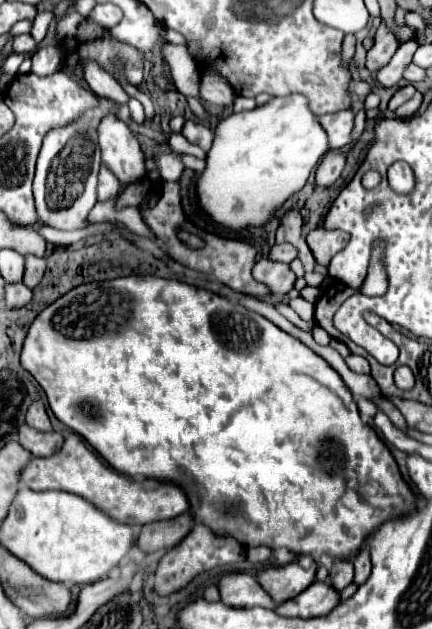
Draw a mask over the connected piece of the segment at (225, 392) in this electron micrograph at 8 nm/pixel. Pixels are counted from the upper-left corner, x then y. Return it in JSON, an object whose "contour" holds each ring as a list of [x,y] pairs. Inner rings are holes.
{"contour":[[[130,275],[112,281],[80,285],[64,297],[56,299],[36,317],[24,341],[20,361],[24,369],[28,369],[46,391],[54,415],[64,425],[80,433],[116,471],[128,477],[158,479],[180,485],[190,501],[190,513],[194,515],[196,523],[204,523],[218,535],[230,533],[244,547],[266,545],[272,551],[286,547],[296,555],[310,555],[316,563],[320,563],[322,555],[328,555],[332,559],[350,559],[354,553],[360,551],[366,537],[384,521],[400,519],[408,513],[412,515],[412,511],[416,509],[416,495],[402,479],[390,449],[362,421],[353,395],[344,385],[342,377],[296,337],[284,333],[262,315],[248,311],[246,307],[236,305],[206,289],[150,275]],[[206,499],[210,499],[214,505],[206,505]]]}

